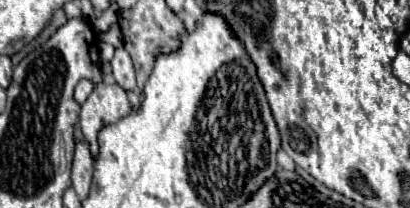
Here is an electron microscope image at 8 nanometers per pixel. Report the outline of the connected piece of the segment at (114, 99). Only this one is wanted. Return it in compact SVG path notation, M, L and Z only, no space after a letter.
M99 83L93 93L87 97L87 101L81 105L79 125L81 131L89 143L91 157L95 159L99 153L97 135L105 125L117 123L119 119L127 117L131 113L131 105L127 99L125 89L117 87L117 83Z

